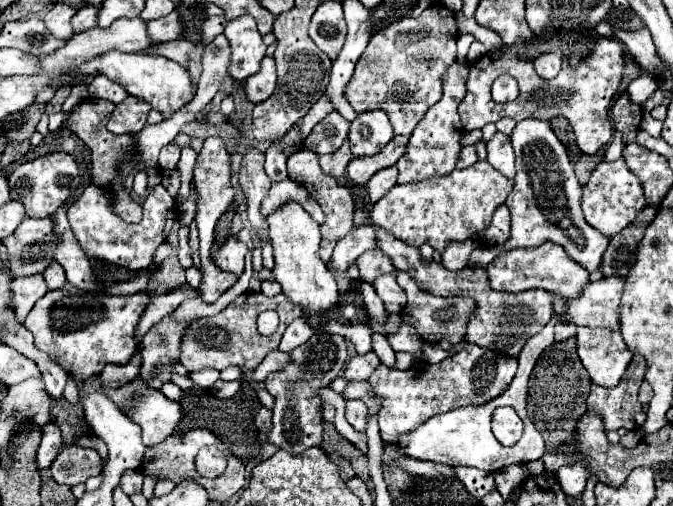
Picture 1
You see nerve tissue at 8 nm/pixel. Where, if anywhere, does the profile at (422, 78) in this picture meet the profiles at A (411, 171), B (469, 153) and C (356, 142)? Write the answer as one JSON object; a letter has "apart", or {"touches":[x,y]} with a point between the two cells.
{"A":{"touches":[437,100]},"B":"apart","C":{"touches":[385,113]}}

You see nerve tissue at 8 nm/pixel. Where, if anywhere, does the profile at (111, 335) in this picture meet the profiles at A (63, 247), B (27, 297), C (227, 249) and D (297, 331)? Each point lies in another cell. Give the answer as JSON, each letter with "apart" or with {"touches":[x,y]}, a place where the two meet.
{"A":{"touches":[82,289]},"B":{"touches":[33,306]},"C":"apart","D":"apart"}

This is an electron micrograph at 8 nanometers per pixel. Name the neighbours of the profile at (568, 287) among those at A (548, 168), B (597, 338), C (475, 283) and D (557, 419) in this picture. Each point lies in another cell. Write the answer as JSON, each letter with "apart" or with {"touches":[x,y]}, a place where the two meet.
{"A":{"touches":[561,247]},"B":"apart","C":{"touches":[514,291]},"D":"apart"}

